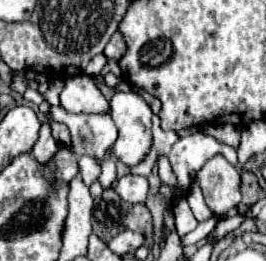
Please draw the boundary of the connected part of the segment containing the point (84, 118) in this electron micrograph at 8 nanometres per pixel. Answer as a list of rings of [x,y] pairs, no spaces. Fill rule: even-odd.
[[[52,107],[52,119],[66,123],[72,133],[72,153],[88,155],[98,163],[112,151],[116,141],[116,127],[110,115],[72,115],[62,107]]]

